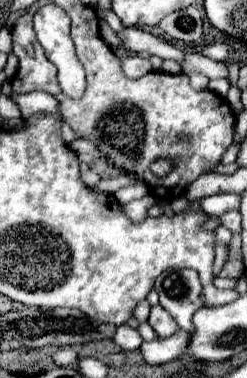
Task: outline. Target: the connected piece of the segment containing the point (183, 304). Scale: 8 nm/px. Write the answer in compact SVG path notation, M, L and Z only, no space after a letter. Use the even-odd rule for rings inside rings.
M165 270L155 280L161 306L175 318L179 328L193 332L193 314L205 306L203 288L195 270Z

